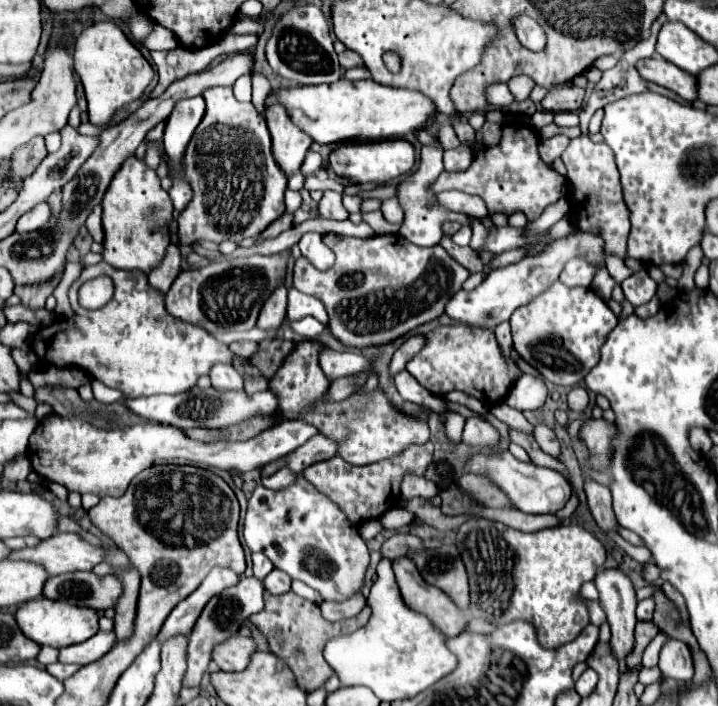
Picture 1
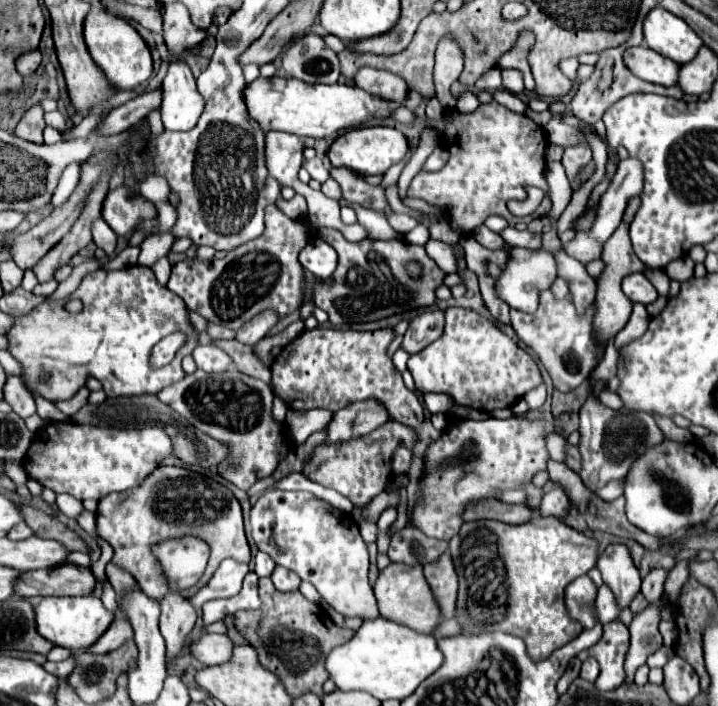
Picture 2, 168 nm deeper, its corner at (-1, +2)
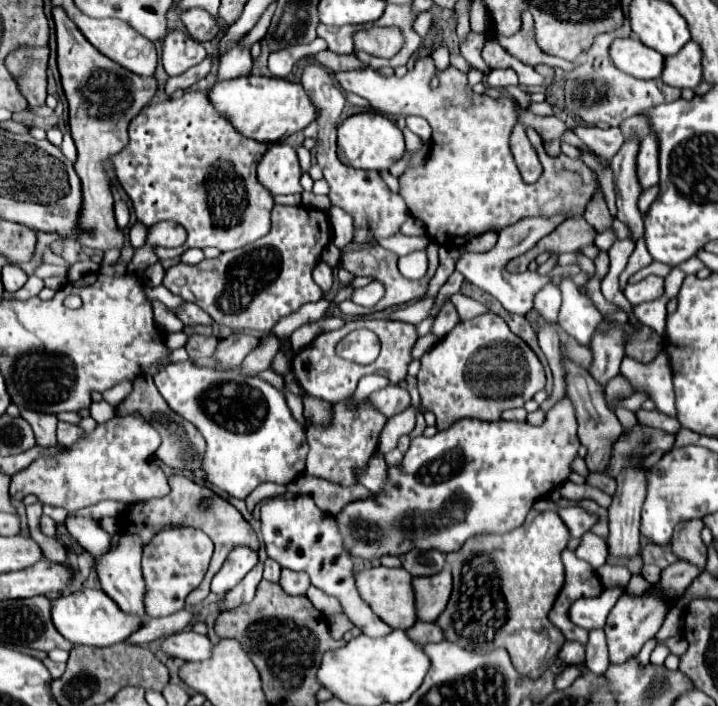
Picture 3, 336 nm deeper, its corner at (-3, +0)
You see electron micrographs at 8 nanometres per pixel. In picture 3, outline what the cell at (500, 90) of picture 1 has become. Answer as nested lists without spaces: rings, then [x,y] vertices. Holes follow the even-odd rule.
[[[471,31],[471,33],[467,35],[467,39],[465,39],[465,43],[461,45],[461,55],[471,63],[471,67],[475,67],[475,69],[479,69],[483,75],[487,75],[491,69],[489,69],[489,65],[487,65],[487,63],[483,61],[483,57],[481,57],[483,45],[485,45],[485,37]]]

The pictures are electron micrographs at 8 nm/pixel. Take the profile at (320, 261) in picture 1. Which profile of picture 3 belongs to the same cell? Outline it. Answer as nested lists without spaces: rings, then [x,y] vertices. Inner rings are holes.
[[[319,259],[313,269],[313,279],[323,291],[329,291],[333,285],[333,269],[323,259]]]

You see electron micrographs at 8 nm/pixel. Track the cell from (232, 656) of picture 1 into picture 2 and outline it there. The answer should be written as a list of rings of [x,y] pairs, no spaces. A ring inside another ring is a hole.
[[[205,633],[205,637],[199,637],[195,643],[189,645],[191,657],[201,661],[203,665],[221,665],[231,659],[233,643],[227,635],[217,633]]]

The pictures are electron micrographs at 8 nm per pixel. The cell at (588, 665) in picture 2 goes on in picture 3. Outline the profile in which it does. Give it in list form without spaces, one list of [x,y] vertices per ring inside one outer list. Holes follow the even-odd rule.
[[[603,629],[589,633],[585,667],[587,667],[591,673],[595,673],[595,675],[603,675],[603,673],[607,671],[607,667],[609,667],[607,643],[605,643],[605,633],[603,633]]]

